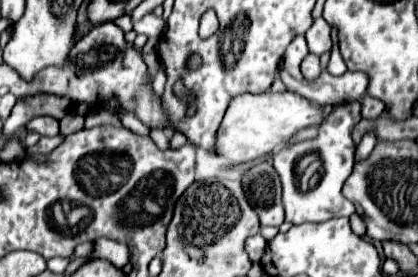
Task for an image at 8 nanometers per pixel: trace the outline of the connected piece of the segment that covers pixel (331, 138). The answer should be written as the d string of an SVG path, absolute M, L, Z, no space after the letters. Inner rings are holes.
M352 101L352 103L340 105L328 115L328 119L320 127L316 139L304 141L304 143L296 143L292 147L284 147L284 149L274 153L274 169L278 171L280 181L282 181L282 201L284 201L286 221L288 223L292 223L292 225L322 223L322 221L328 221L332 217L350 217L354 213L354 205L342 195L342 185L350 177L352 167L354 167L356 145L354 145L354 141L350 137L350 129L352 129L352 125L356 121L360 121L360 101ZM308 153L318 153L320 155L324 173L322 173L322 179L316 185L316 189L302 193L296 187L296 181L294 181L294 167L296 167L296 161L302 155L308 155Z

